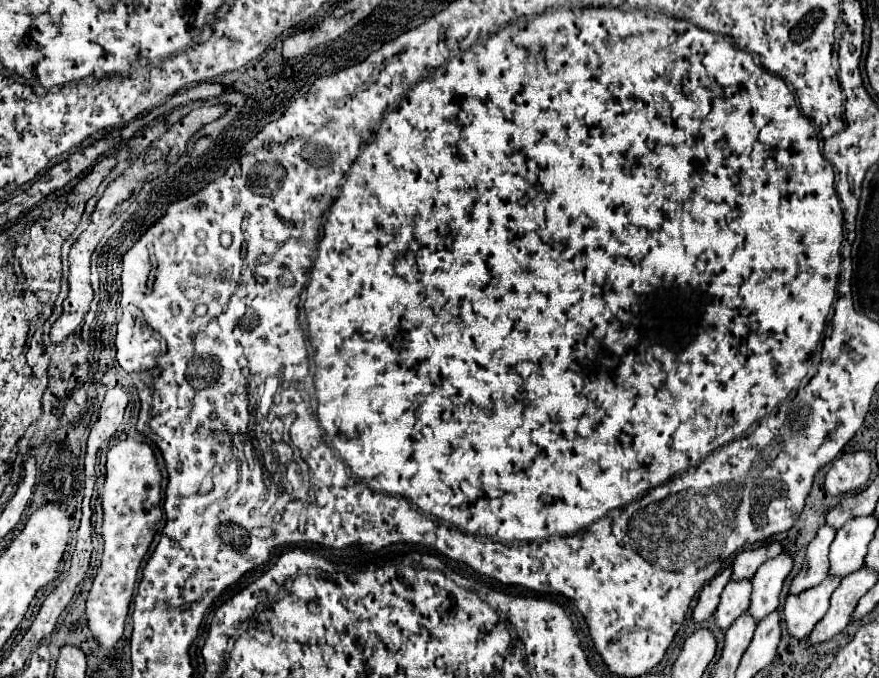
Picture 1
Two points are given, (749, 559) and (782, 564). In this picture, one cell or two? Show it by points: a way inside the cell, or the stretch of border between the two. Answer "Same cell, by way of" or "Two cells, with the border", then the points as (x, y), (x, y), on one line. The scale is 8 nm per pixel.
Two cells, with the border (752, 578), (767, 559), (777, 557), (784, 550)

